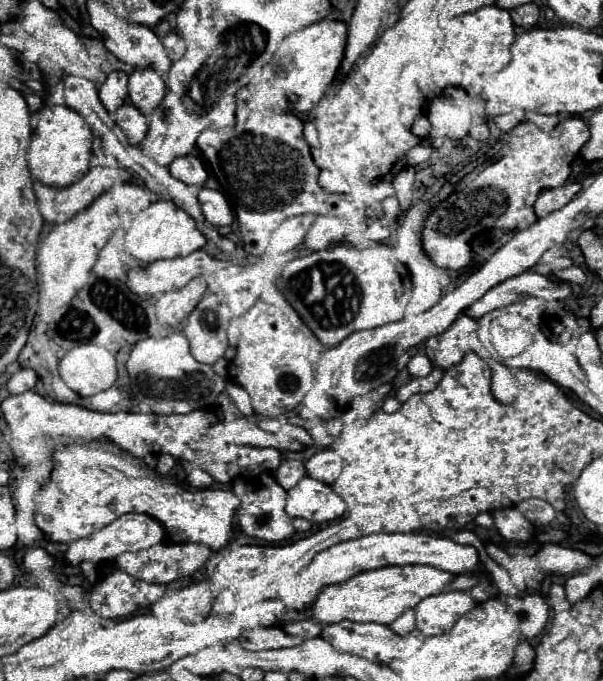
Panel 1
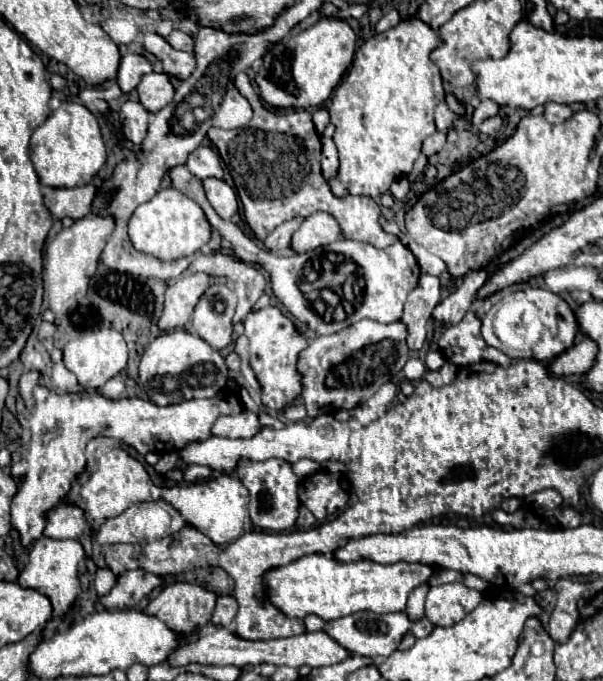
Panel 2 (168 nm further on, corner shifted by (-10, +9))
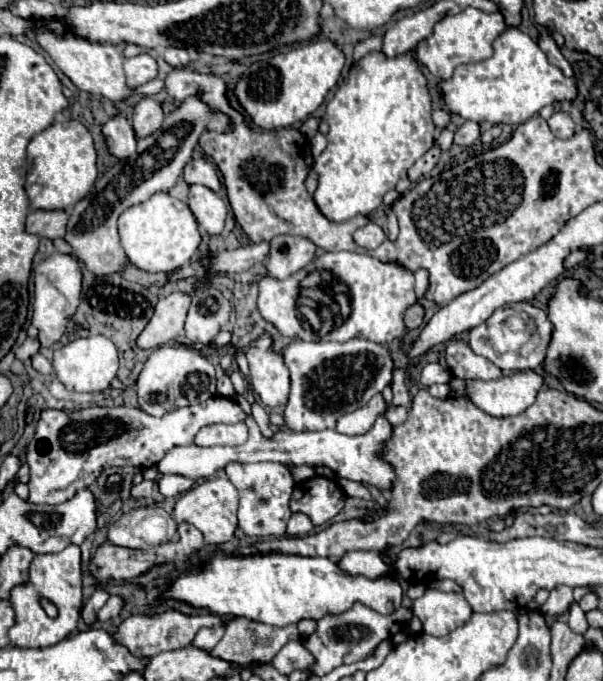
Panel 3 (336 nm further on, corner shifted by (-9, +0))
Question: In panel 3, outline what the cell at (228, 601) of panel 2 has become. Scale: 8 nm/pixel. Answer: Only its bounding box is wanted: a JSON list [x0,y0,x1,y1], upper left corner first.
[192,626,224,650]

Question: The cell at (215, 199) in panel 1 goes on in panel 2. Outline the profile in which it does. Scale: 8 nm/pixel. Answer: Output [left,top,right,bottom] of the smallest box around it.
[203,177,239,219]

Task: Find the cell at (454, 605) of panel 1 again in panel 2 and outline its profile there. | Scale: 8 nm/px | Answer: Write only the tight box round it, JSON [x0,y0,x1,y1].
[425,583,481,627]

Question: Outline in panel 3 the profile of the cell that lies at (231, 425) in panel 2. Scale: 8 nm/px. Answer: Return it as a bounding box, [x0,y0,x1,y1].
[194,422,248,446]

